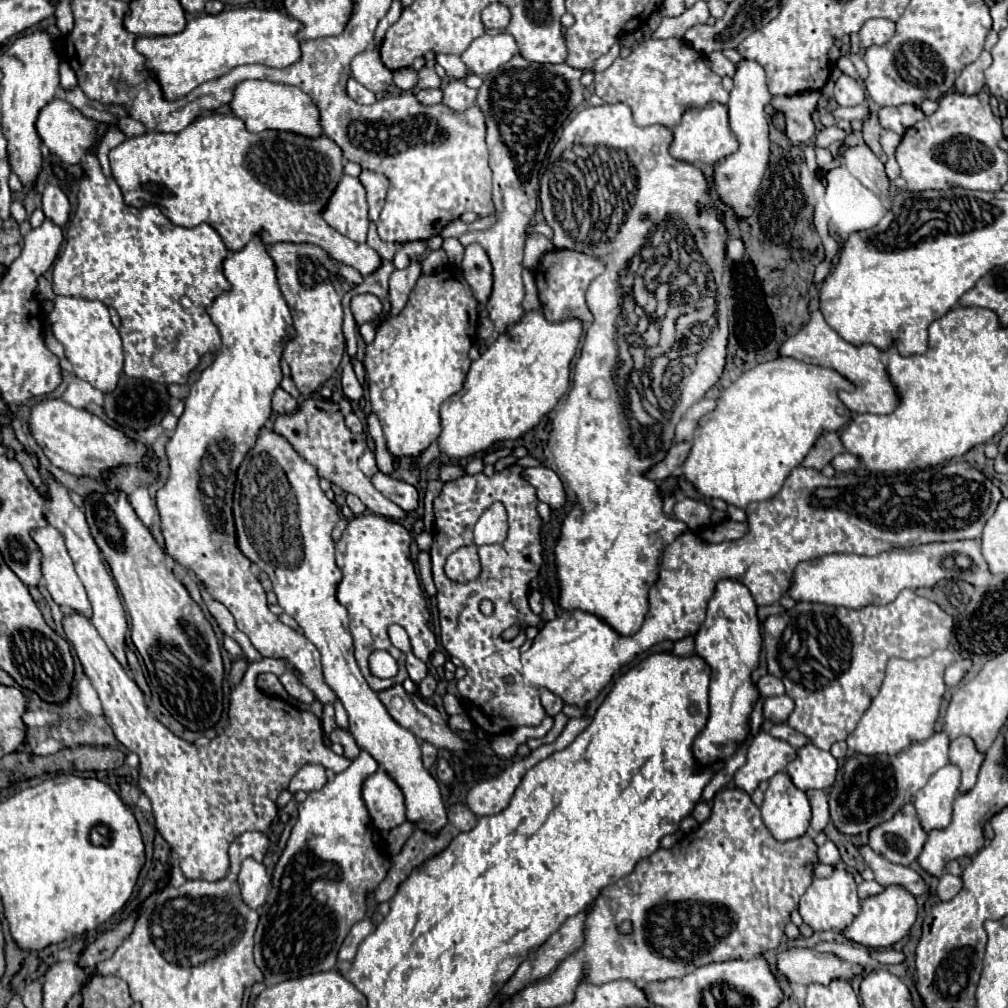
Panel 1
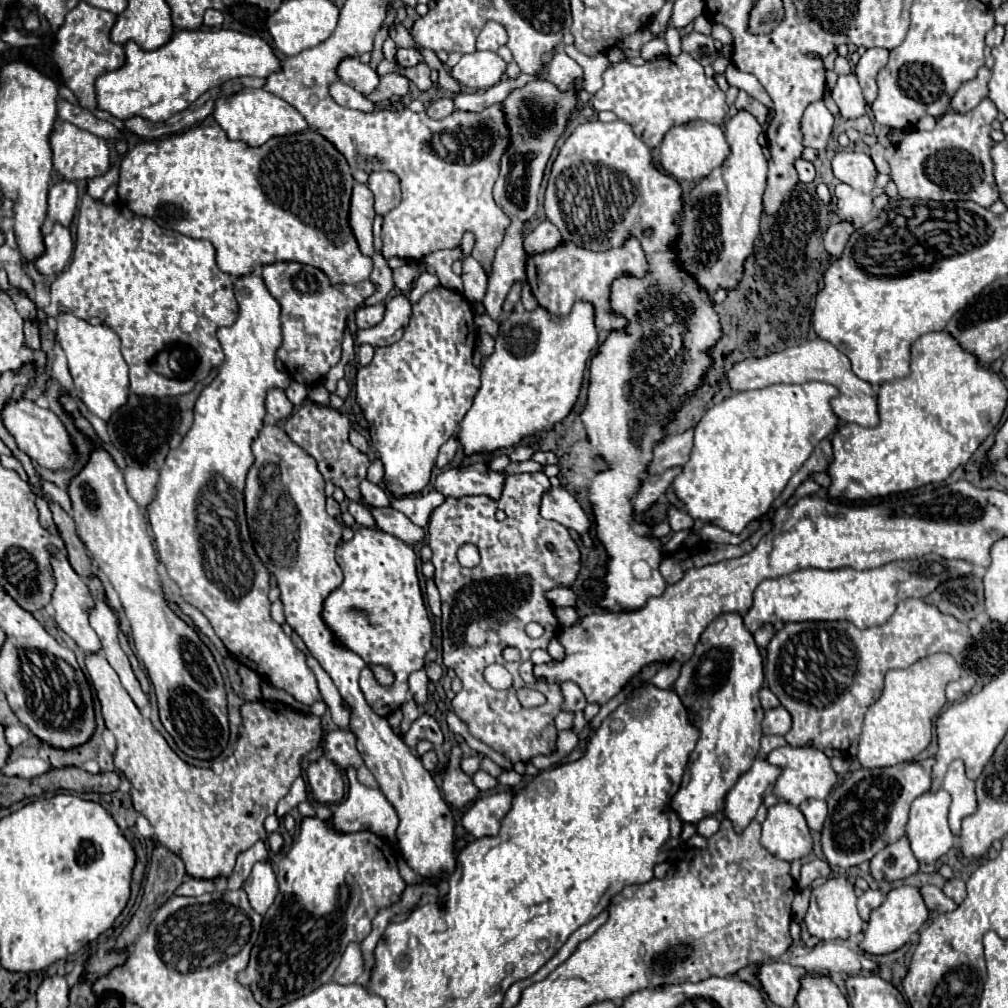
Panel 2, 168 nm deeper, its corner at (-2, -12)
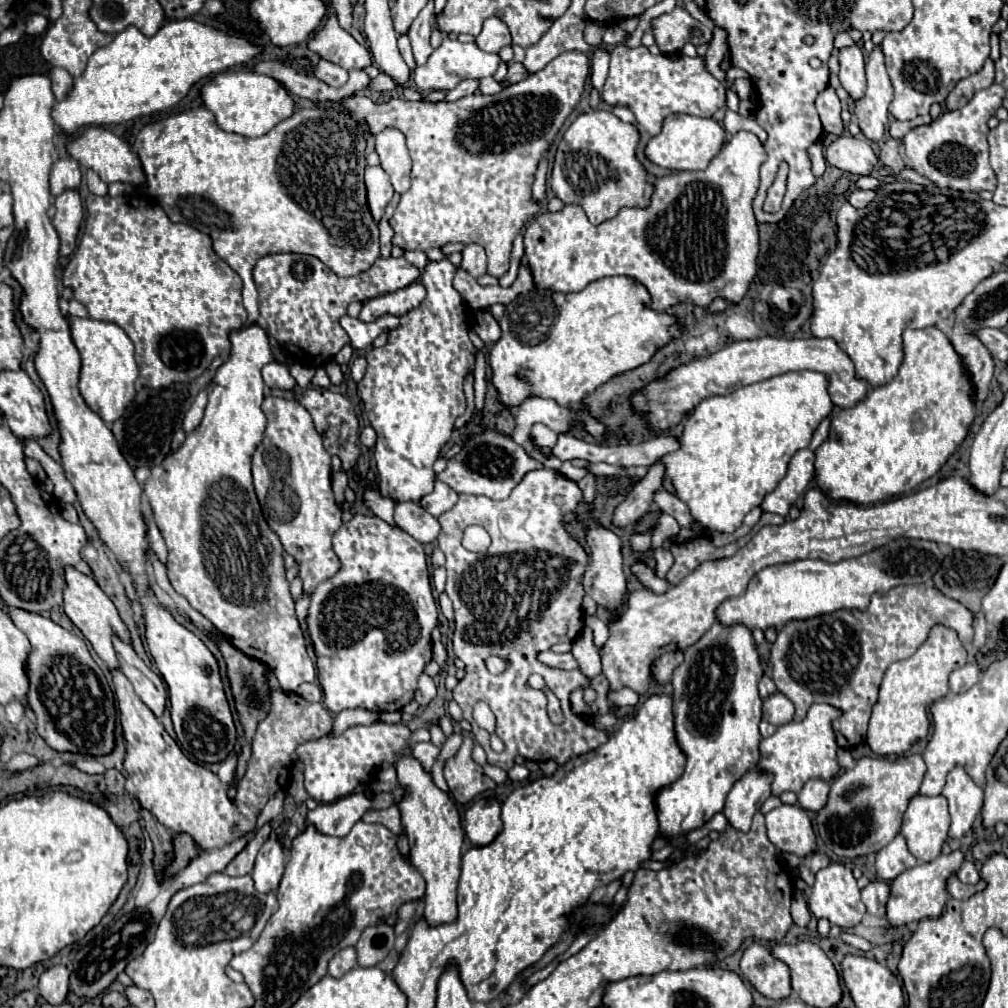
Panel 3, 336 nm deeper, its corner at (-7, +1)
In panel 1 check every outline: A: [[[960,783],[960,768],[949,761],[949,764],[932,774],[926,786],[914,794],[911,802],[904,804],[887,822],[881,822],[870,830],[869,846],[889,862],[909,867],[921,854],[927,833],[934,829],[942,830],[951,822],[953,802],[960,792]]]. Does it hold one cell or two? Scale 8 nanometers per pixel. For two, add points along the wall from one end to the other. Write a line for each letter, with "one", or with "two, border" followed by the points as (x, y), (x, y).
A: two, border (911, 802), (921, 826), (927, 832)

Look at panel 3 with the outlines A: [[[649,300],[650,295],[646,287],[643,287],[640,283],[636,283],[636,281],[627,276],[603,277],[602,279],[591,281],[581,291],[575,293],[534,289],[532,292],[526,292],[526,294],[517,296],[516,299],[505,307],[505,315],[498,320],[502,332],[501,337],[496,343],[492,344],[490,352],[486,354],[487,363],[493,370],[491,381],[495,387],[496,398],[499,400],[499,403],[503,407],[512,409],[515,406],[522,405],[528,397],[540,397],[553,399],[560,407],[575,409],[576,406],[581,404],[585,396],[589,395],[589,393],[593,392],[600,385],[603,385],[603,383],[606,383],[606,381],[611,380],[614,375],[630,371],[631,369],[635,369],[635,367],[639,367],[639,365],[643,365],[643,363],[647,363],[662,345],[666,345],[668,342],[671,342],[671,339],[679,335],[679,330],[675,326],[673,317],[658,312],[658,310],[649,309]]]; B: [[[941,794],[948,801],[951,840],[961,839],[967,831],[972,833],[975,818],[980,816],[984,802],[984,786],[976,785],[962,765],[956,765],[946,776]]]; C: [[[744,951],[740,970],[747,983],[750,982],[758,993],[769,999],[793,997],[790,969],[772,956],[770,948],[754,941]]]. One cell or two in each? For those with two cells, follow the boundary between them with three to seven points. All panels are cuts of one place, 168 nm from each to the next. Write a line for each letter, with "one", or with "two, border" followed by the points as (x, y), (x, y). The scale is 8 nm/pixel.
A: one
B: one
C: one

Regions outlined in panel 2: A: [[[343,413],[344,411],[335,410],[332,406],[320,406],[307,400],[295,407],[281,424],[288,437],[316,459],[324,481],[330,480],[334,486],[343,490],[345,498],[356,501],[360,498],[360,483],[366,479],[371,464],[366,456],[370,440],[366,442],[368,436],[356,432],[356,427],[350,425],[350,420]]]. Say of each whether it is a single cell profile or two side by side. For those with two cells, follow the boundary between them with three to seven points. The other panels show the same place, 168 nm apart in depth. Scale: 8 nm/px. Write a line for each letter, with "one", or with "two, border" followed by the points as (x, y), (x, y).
A: two, border (352, 426), (348, 439), (357, 449), (365, 453)

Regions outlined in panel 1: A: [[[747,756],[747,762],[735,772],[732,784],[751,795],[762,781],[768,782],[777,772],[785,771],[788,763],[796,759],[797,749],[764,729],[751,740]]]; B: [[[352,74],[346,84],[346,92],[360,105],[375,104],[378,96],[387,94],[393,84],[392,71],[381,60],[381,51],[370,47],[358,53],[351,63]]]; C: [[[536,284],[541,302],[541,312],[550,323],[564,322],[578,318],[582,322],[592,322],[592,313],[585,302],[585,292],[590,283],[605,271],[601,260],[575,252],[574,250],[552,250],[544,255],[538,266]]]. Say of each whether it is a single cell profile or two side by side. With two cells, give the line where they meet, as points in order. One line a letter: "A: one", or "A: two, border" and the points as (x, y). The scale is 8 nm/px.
A: one
B: two, border (351, 77), (365, 87), (378, 95)
C: one

